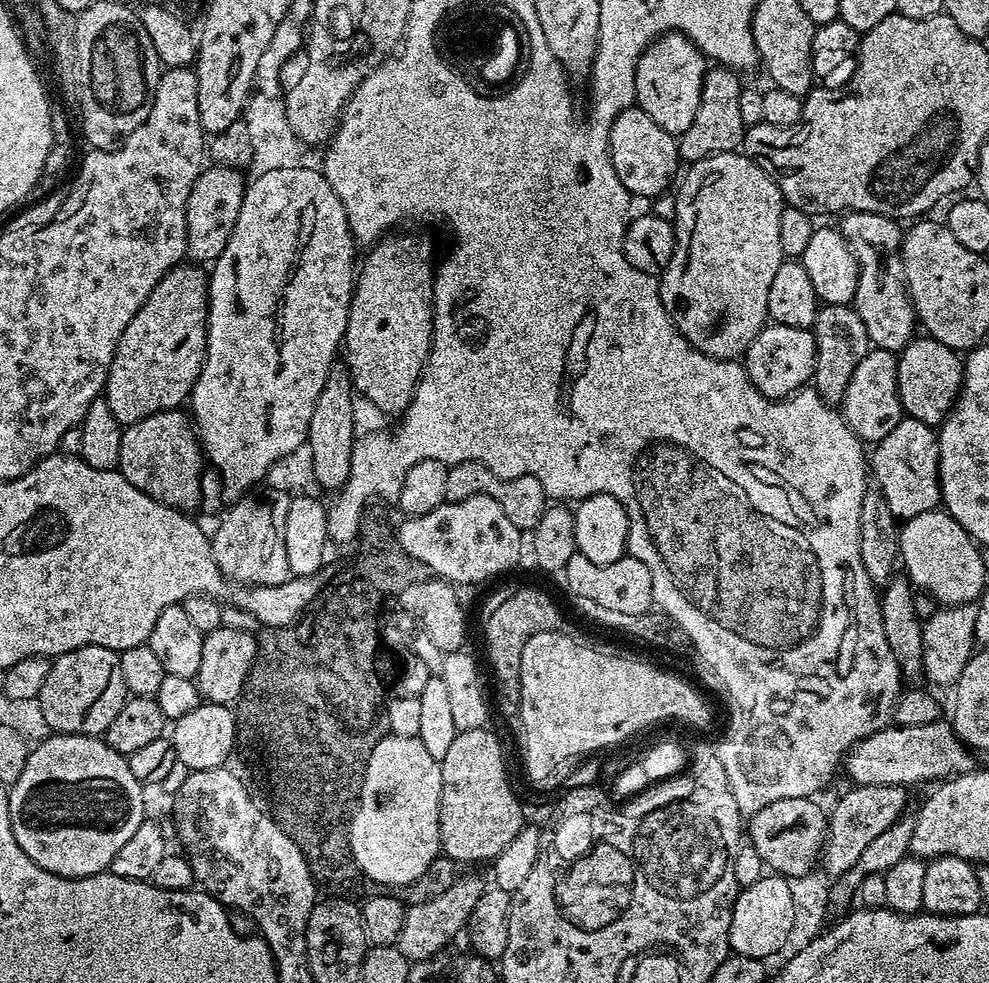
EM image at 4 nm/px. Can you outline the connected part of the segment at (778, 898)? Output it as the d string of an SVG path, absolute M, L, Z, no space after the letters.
M766 874L758 882L741 889L730 918L730 949L737 956L767 961L767 956L780 952L792 936L798 909L792 901L789 881L779 874Z

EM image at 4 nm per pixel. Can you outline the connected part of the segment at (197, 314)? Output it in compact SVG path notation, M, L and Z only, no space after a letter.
M181 262L171 268L150 290L150 298L142 302L138 314L130 318L130 326L122 330L114 358L110 362L108 381L104 383L102 399L110 406L114 418L122 426L150 418L150 414L179 409L192 395L198 374L204 369L206 334L208 333L208 276L205 269L192 262Z

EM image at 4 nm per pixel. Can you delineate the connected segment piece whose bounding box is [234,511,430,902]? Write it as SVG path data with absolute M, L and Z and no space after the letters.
M365 511L363 513L362 519L360 521L360 534L358 537L358 543L355 545L356 548L356 557L352 560L352 565L349 568L344 568L340 573L337 574L336 577L333 578L332 581L327 581L326 587L321 591L320 595L316 598L316 603L309 607L308 611L304 613L300 619L294 621L290 626L282 626L281 628L264 628L261 633L259 633L257 642L256 642L256 657L254 658L254 662L252 663L252 669L250 670L250 674L248 675L248 684L244 687L244 693L241 694L238 703L235 705L234 711L236 714L236 742L237 745L242 746L244 744L244 756L246 759L252 763L252 768L254 771L260 775L260 780L264 783L264 788L268 791L268 800L272 803L272 808L270 807L270 815L273 820L275 820L276 825L280 827L286 835L290 838L294 838L294 842L298 846L298 850L302 850L302 854L306 858L306 862L308 863L308 869L310 870L310 874L312 875L312 880L316 883L317 889L325 897L335 898L338 900L351 900L353 902L363 901L365 898L369 896L379 896L382 892L382 886L378 882L374 882L367 876L367 874L360 869L358 866L358 862L354 858L354 854L352 853L352 847L350 846L350 842L348 841L348 826L349 821L346 819L346 812L344 816L344 804L351 805L353 801L359 797L360 787L362 786L362 782L364 781L364 771L366 770L366 766L368 765L368 759L370 758L370 754L374 750L374 746L379 742L381 736L385 735L386 732L386 724L385 724L385 704L386 704L386 691L384 692L384 688L380 685L380 676L376 673L376 647L380 648L382 644L382 624L379 623L380 620L380 607L384 604L384 596L388 596L391 594L398 594L402 590L406 590L406 586L410 586L414 582L418 582L419 580L429 579L430 573L428 568L422 563L418 562L418 558L410 558L410 554L406 554L406 550L402 550L402 546L400 545L397 533L394 531L394 528L391 528L388 525L388 520L383 516L380 512L368 512Z

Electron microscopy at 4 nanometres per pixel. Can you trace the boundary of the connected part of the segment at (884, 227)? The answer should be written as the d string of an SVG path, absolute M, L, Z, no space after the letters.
M847 211L839 217L839 220L840 232L846 238L859 268L854 301L858 318L862 318L862 326L866 326L868 339L875 347L899 354L914 339L915 332L912 331L917 331L918 321L912 308L912 299L908 296L903 283L897 277L895 280L884 269L884 264L880 261L880 252L876 248L899 249L902 239L901 225L889 216L869 212Z

